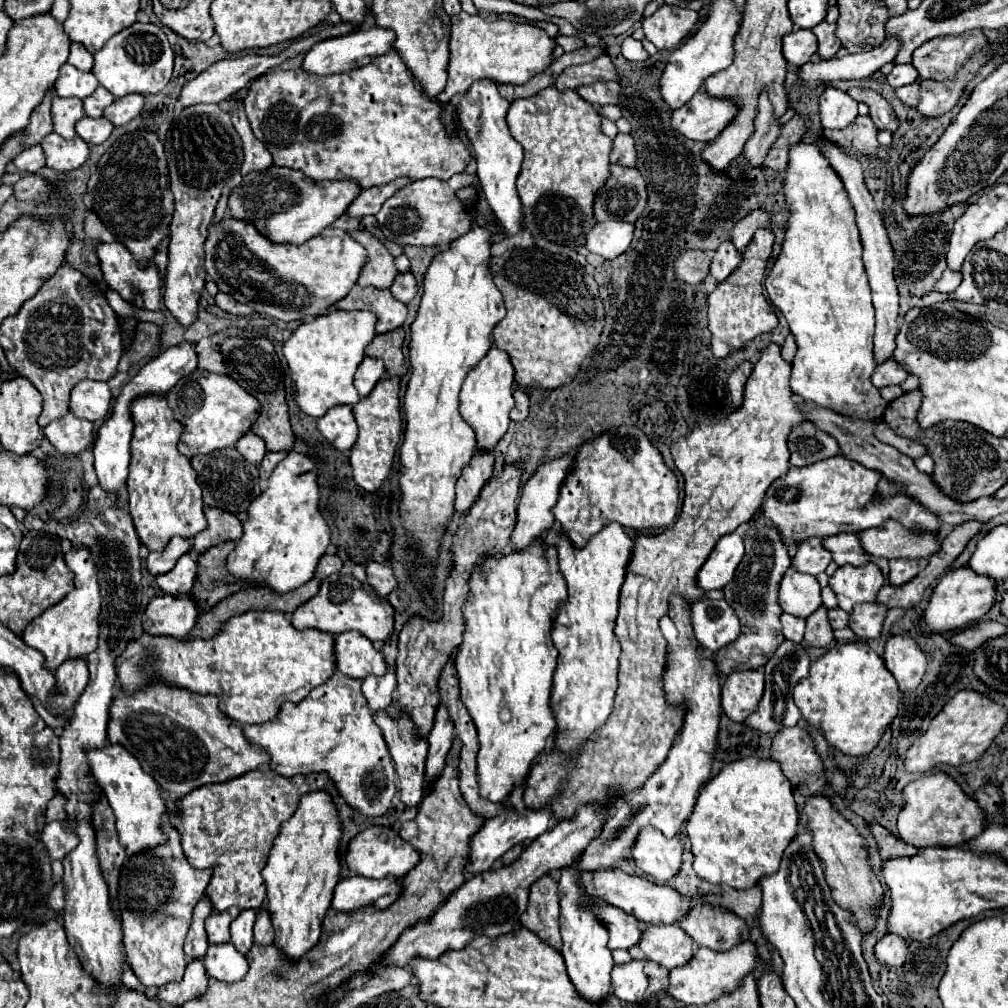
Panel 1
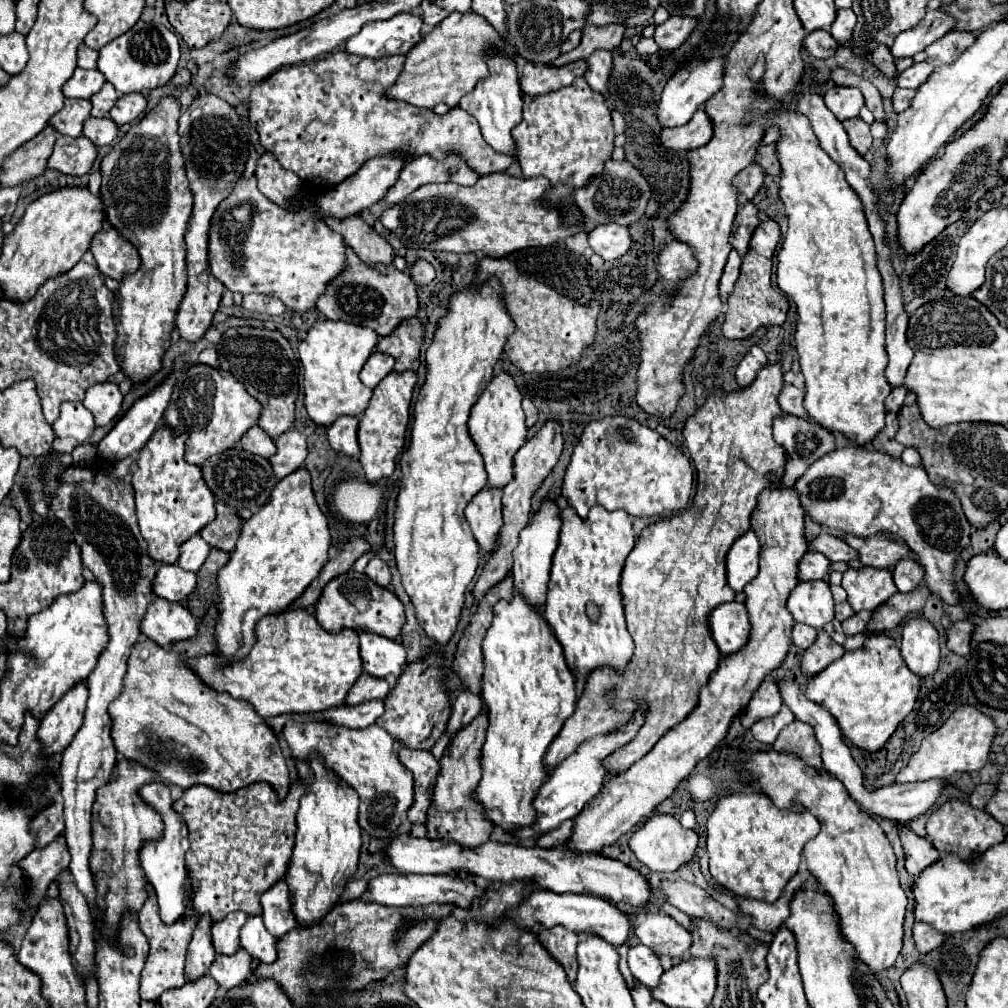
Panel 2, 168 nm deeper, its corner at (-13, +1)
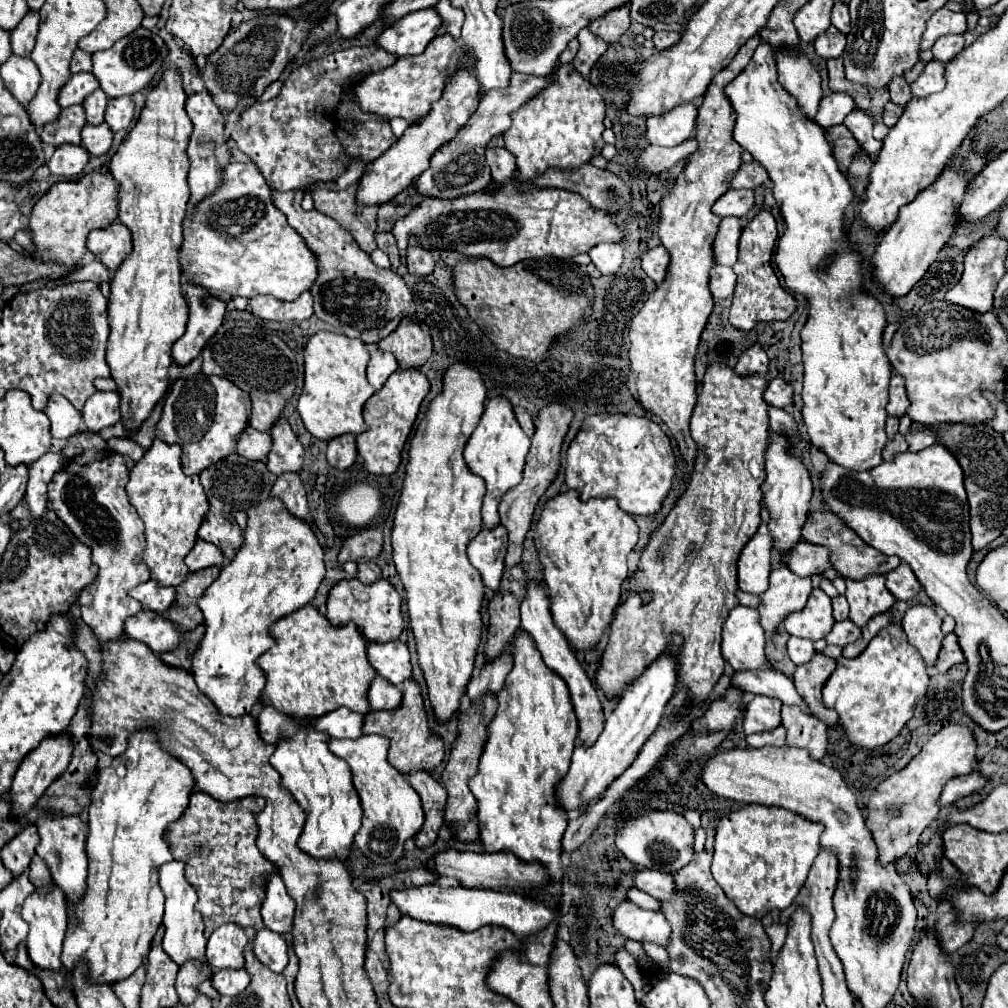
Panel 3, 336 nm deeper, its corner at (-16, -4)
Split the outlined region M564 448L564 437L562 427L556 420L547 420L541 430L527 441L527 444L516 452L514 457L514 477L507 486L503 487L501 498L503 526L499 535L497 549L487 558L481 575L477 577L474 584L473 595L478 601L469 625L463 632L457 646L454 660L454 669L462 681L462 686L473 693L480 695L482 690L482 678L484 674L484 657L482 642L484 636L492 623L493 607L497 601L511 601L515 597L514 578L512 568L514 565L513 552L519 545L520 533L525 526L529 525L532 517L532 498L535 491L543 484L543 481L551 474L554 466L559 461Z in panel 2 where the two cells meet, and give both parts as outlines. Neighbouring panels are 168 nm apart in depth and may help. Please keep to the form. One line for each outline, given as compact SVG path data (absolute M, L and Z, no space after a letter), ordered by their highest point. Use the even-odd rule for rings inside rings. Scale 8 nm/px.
M547 420L541 430L527 441L527 444L516 452L514 457L514 477L507 486L503 487L501 498L503 526L499 535L497 549L487 558L481 575L474 584L473 595L478 601L483 598L492 586L501 582L505 576L512 573L514 565L513 552L519 545L520 533L525 526L529 525L532 517L532 498L535 491L543 484L543 481L551 474L554 466L559 461L564 448L562 427L556 420Z
M509 573L508 576L505 576L501 582L492 586L491 589L484 594L483 598L478 600L476 604L469 625L465 628L463 632L463 638L461 638L457 646L457 653L454 660L454 669L456 674L462 681L462 686L468 688L473 693L480 695L482 690L482 678L484 674L484 657L482 650L482 642L484 636L489 629L489 626L492 623L493 616L493 607L497 601L506 600L507 602L511 601L515 597L515 587L514 587L514 578L512 573Z

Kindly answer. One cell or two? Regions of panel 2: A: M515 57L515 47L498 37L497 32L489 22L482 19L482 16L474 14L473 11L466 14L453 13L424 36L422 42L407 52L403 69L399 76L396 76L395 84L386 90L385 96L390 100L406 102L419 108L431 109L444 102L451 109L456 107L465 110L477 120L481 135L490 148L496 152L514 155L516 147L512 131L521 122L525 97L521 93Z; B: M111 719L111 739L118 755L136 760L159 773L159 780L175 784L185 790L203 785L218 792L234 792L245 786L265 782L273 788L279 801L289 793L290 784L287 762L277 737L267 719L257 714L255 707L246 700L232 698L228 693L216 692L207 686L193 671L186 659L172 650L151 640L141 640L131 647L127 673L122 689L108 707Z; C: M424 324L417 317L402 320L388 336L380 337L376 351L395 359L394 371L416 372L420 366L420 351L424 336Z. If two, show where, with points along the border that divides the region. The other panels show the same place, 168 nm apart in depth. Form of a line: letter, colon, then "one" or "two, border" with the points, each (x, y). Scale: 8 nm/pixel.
A: two, border (505, 42), (500, 48), (493, 50), (484, 57), (487, 73), (456, 104), (456, 107)
B: one
C: one

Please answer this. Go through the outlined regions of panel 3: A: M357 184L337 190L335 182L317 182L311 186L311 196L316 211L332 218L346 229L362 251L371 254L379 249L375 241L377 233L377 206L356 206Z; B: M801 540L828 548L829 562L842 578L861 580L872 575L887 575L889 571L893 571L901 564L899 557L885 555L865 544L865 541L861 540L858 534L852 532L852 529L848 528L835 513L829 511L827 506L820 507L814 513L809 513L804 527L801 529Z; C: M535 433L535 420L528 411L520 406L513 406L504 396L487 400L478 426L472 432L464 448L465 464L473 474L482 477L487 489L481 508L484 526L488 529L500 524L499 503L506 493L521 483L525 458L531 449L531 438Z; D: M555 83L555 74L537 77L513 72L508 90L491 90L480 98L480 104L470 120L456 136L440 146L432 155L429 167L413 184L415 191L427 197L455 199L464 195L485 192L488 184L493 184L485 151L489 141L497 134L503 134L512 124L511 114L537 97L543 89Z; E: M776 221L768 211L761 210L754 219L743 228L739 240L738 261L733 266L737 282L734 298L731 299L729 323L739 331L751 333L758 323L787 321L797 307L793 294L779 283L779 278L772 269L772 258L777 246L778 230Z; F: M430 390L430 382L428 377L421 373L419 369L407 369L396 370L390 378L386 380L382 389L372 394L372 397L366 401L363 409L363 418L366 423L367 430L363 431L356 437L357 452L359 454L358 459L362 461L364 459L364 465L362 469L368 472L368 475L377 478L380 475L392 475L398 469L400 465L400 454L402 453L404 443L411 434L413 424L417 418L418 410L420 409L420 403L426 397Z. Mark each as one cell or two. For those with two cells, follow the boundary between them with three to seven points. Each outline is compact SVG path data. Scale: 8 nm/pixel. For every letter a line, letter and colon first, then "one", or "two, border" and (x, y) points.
A: one
B: one
C: two, border (514, 406), (515, 419), (520, 428), (530, 438)
D: one
E: one
F: one

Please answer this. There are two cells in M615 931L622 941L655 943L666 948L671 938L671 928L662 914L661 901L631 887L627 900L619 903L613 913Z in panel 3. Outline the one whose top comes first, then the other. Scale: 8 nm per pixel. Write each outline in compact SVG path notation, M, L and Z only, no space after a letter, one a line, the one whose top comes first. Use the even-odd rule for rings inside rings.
M631 887L627 900L631 900L638 907L642 909L647 909L648 911L662 912L661 901L657 901L654 897L648 895L648 893L644 893L644 891L640 891L637 887Z
M623 900L613 913L615 931L622 935L622 941L633 940L639 943L655 943L666 948L671 938L671 928L662 912L648 911Z

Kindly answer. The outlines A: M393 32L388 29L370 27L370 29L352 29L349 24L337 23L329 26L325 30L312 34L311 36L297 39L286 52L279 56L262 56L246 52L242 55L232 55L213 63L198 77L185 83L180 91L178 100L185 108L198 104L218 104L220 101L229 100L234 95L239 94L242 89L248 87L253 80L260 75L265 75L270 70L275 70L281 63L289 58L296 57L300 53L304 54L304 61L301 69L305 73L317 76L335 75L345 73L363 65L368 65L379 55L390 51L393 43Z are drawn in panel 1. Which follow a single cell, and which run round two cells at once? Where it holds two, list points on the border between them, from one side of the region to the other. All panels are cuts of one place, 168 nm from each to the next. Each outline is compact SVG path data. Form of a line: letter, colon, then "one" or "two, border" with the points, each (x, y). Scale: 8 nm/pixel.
A: two, border (352, 29), (344, 34), (320, 39), (304, 54)

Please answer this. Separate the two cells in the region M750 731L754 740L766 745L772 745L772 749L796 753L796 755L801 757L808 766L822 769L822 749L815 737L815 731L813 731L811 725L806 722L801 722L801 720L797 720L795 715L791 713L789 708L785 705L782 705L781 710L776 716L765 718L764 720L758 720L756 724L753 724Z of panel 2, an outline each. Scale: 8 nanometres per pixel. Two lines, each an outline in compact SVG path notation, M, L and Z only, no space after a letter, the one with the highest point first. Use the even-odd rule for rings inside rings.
M782 705L781 710L776 716L758 720L756 724L753 724L750 729L751 735L756 741L766 745L772 745L775 743L775 739L777 739L779 732L781 732L787 724L791 724L795 719L795 715L791 713L789 708Z
M801 720L787 724L772 744L772 749L796 753L808 766L822 769L822 749L811 725Z

